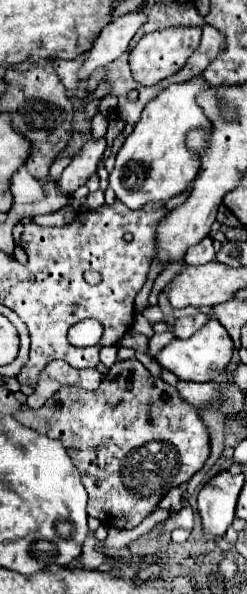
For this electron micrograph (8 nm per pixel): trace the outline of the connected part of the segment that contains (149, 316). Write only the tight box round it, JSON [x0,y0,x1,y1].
[144,306,166,326]

